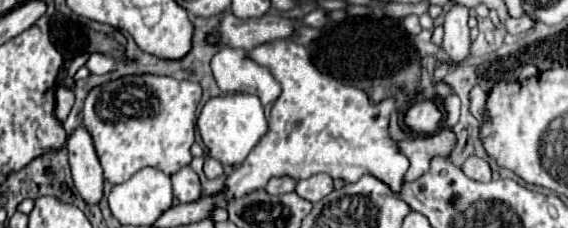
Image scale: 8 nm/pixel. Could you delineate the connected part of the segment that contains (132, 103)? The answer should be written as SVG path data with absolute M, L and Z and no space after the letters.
M157 75L123 77L93 89L85 101L83 115L105 179L117 185L143 167L155 167L165 175L173 175L189 165L199 101L199 83Z

